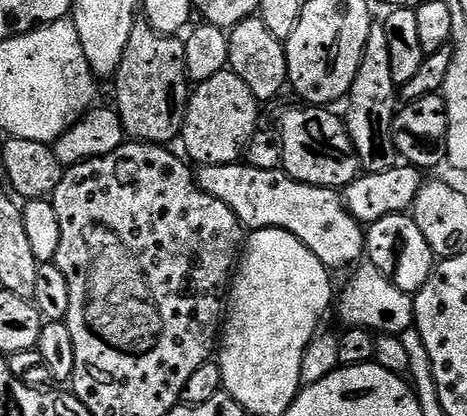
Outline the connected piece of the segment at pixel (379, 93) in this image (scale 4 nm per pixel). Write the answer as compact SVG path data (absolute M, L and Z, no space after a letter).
M373 25L370 40L366 40L366 52L362 52L362 64L358 64L358 76L346 99L348 135L354 144L354 152L363 173L386 172L397 161L398 155L392 143L392 120L398 109L398 87L394 72L390 72L390 48L386 45L383 25Z

